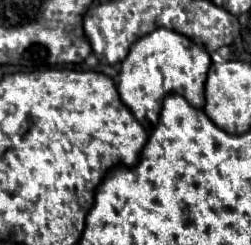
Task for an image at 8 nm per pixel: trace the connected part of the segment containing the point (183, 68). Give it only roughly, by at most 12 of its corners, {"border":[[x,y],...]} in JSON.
{"border":[[156,29],[132,43],[120,99],[146,131],[168,93],[204,107],[210,55]]}

